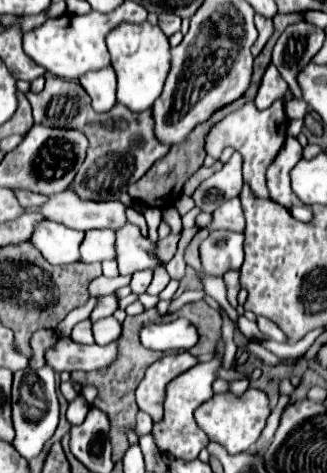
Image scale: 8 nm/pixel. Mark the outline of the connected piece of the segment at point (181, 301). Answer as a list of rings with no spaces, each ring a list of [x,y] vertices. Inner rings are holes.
[[[200,290],[200,292],[184,292],[180,298],[176,298],[174,302],[172,302],[172,308],[170,308],[170,312],[174,312],[174,310],[178,310],[180,306],[184,306],[186,302],[196,302],[196,300],[204,300],[204,296],[206,296],[206,292],[204,290]]]

